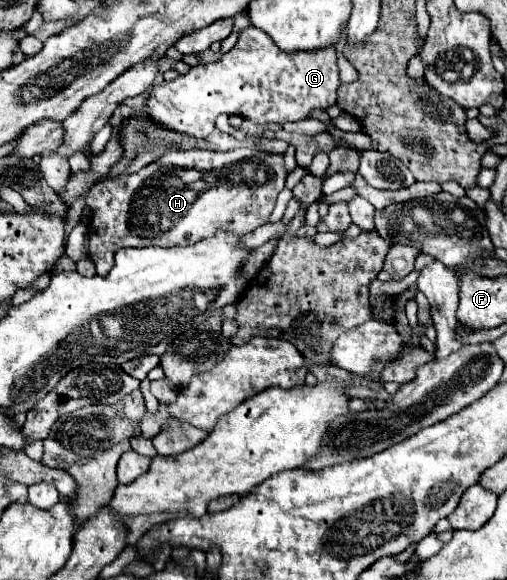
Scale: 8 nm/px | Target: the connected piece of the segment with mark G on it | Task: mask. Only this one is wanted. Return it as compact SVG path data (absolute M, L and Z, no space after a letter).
M250 25L240 31L238 43L220 61L196 65L174 81L156 83L146 107L156 123L202 139L212 133L214 119L220 113L278 125L306 119L312 109L326 109L336 103L338 85L334 49L286 53L264 31Z

